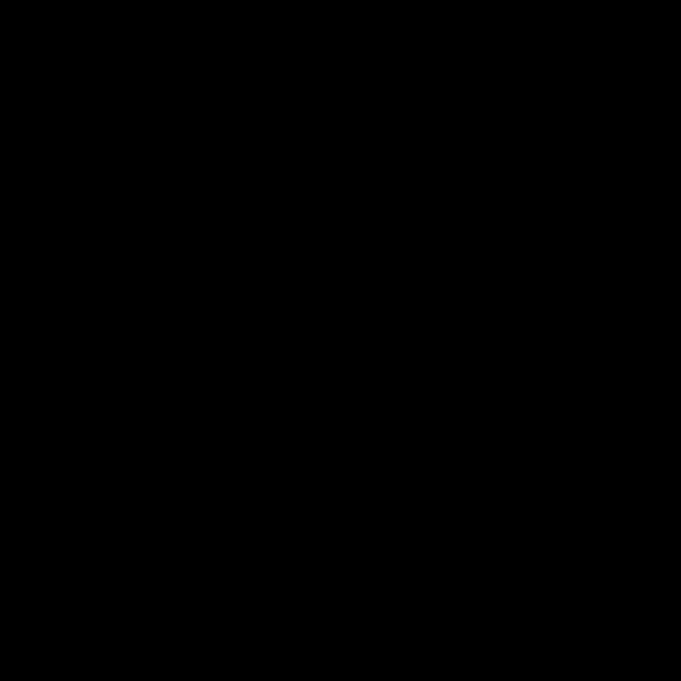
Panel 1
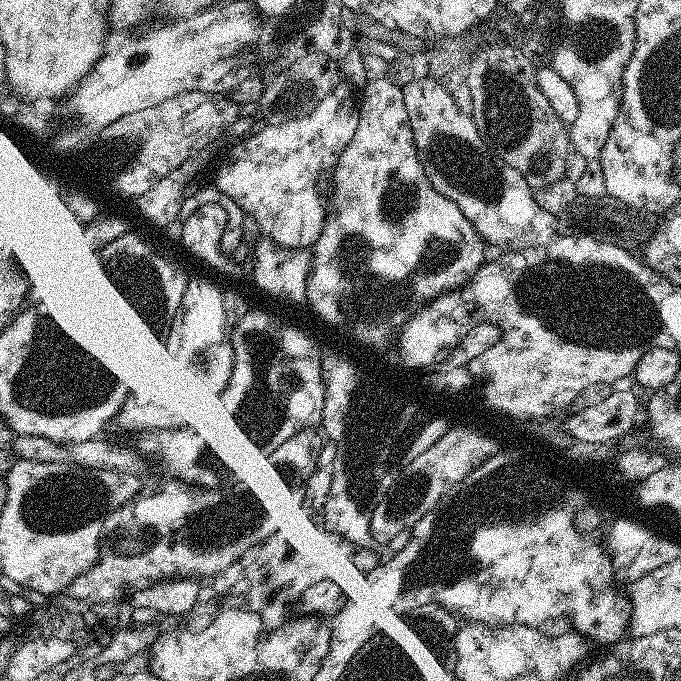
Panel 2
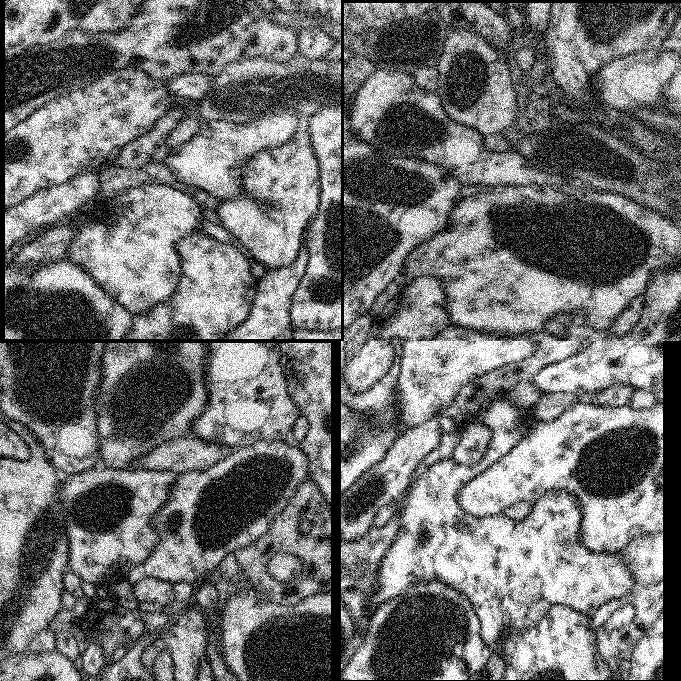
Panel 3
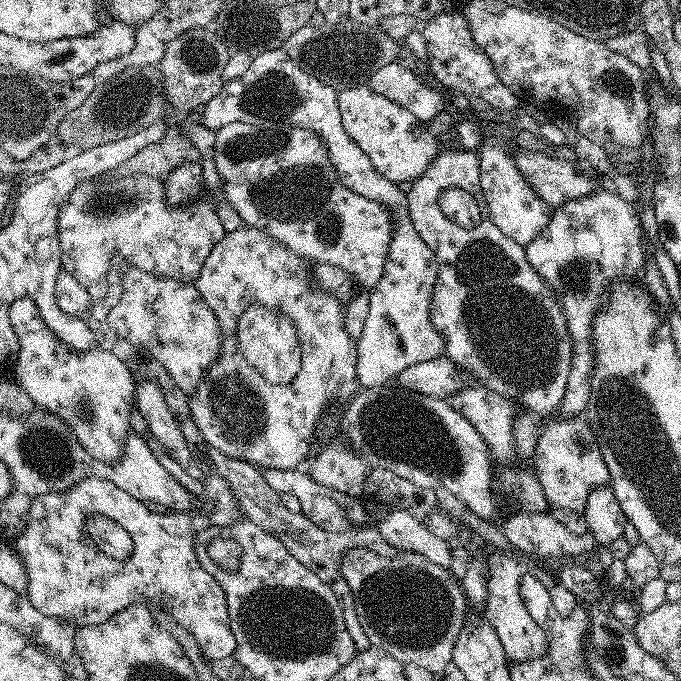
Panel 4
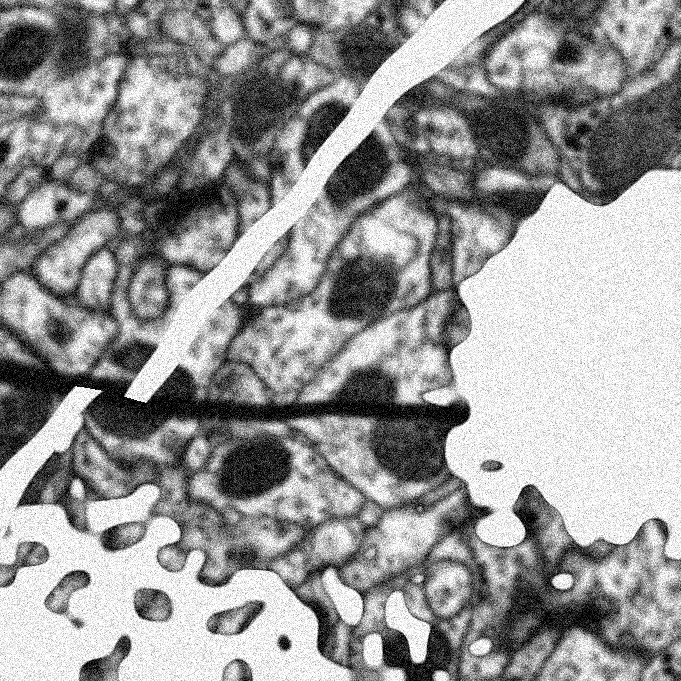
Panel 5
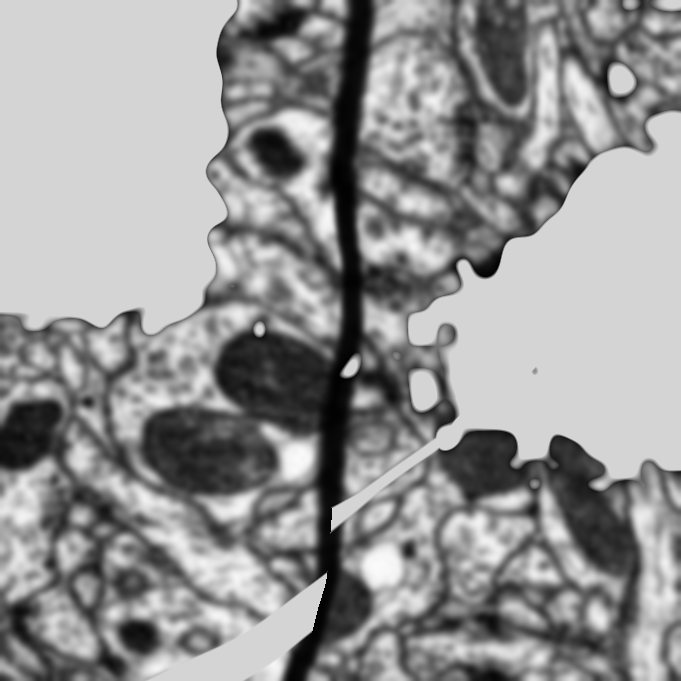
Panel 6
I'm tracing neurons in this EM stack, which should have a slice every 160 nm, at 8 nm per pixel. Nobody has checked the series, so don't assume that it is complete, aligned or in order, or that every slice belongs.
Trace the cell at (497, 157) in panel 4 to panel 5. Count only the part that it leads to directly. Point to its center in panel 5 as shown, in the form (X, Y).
(93, 294)

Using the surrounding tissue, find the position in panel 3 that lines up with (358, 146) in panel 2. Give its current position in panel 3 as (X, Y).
(314, 129)

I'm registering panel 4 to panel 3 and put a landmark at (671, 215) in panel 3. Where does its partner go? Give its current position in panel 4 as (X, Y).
(18, 191)

